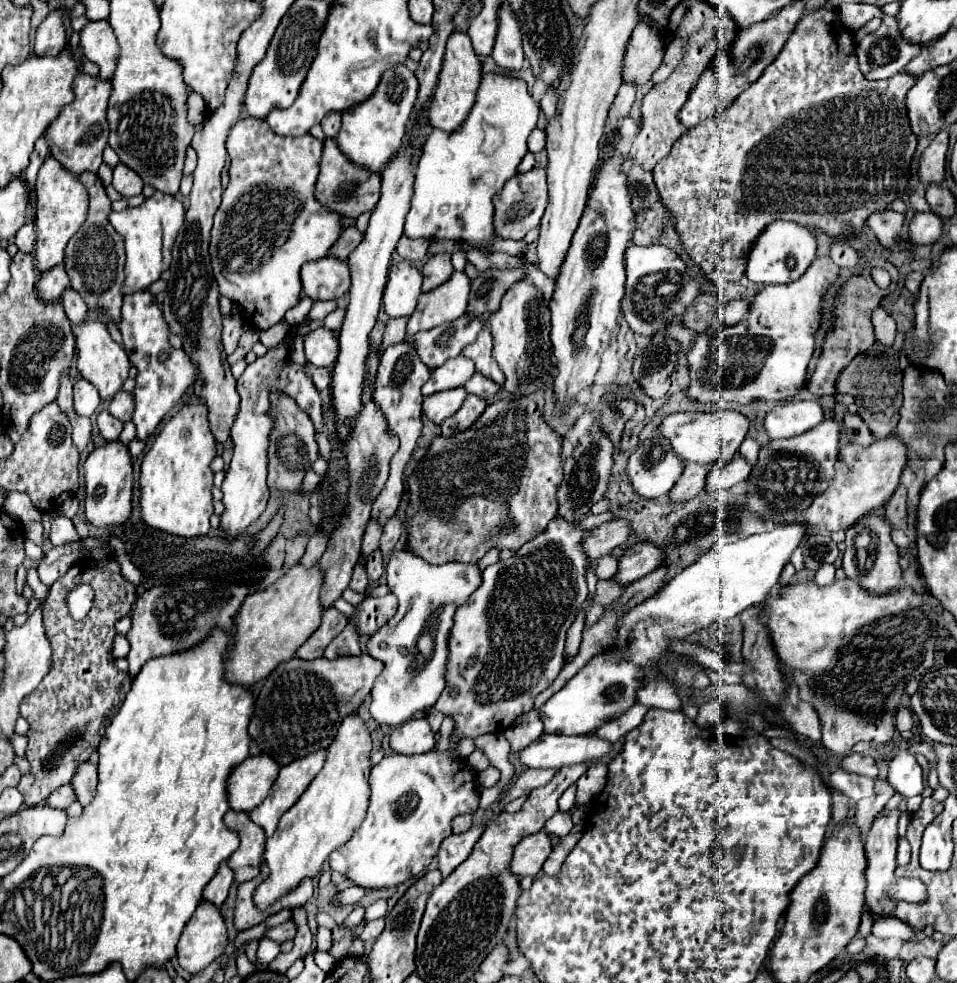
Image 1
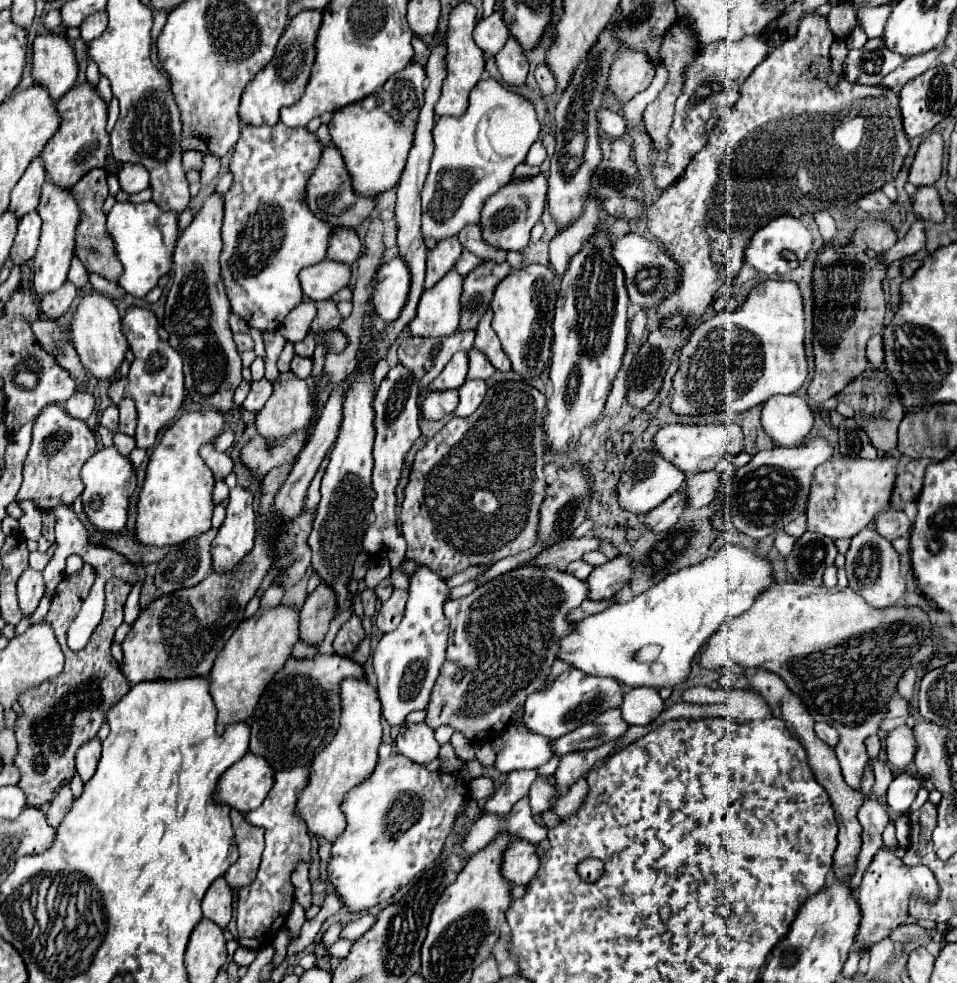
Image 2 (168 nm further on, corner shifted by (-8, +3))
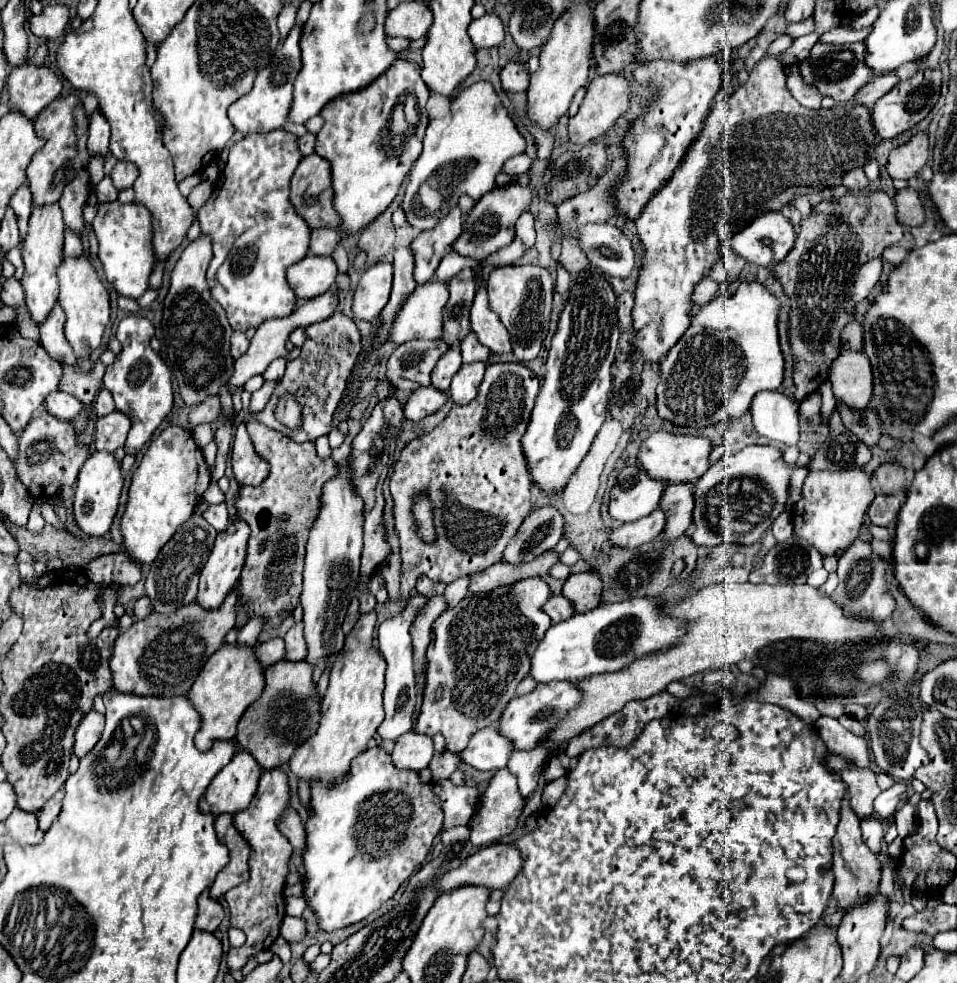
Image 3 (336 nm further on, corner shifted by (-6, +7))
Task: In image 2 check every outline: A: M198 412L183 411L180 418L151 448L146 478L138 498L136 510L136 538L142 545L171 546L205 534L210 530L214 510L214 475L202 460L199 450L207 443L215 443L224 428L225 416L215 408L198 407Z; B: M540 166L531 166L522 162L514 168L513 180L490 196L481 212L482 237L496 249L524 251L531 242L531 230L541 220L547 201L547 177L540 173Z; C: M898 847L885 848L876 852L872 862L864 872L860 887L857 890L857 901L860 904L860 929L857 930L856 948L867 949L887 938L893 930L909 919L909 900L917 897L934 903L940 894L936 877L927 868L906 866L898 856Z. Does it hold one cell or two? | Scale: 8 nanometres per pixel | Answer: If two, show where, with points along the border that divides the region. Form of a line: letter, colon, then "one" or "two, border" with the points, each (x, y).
A: one
B: two, border (540, 173), (526, 177), (513, 180)
C: one

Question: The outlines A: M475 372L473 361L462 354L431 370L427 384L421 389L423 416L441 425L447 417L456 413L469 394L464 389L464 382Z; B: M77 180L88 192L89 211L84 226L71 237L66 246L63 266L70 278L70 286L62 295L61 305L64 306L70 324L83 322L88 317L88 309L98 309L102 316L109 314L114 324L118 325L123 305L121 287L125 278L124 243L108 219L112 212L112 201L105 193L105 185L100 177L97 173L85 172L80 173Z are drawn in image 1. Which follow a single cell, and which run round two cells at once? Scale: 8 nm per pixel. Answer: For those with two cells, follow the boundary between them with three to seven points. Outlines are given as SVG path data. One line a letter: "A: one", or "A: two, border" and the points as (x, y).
A: two, border (462, 386), (451, 386), (424, 397)
B: two, border (70, 286), (81, 297), (89, 308)

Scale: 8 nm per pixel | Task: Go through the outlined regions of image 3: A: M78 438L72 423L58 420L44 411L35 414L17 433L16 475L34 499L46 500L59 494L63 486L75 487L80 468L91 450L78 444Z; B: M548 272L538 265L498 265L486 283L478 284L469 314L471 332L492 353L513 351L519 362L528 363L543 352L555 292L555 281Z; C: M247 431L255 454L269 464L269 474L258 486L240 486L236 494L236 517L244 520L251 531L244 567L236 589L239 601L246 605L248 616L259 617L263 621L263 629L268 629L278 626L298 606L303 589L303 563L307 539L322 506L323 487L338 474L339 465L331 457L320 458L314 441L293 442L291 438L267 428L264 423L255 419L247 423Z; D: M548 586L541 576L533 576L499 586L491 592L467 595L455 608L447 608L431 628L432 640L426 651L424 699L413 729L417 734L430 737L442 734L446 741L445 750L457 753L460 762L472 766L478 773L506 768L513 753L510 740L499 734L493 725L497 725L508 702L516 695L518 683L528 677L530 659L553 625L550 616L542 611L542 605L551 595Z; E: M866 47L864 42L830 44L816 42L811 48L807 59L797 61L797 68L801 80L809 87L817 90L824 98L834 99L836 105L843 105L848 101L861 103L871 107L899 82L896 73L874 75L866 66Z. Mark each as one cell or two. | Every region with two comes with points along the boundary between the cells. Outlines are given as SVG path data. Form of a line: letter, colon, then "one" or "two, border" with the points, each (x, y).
A: one
B: two, border (484, 284), (488, 305), (508, 332), (510, 345), (513, 350)
C: one
D: two, border (492, 727), (486, 726), (478, 729), (469, 738), (465, 747), (457, 753)
E: two, border (874, 76), (851, 98), (851, 101)

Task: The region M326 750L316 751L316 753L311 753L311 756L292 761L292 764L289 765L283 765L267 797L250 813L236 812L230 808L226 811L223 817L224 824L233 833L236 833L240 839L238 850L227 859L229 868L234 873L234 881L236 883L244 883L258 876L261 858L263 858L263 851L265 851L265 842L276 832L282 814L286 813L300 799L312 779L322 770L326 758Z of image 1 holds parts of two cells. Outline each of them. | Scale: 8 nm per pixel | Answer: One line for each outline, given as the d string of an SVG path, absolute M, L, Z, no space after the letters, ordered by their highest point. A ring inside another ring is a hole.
M326 750L316 751L311 753L311 756L283 765L267 797L248 813L250 820L264 829L266 840L276 832L282 814L300 799L312 779L322 770Z
M230 808L223 820L226 827L240 839L238 850L227 859L234 873L234 881L239 884L250 881L260 873L260 862L267 842L264 829L253 823L248 814Z

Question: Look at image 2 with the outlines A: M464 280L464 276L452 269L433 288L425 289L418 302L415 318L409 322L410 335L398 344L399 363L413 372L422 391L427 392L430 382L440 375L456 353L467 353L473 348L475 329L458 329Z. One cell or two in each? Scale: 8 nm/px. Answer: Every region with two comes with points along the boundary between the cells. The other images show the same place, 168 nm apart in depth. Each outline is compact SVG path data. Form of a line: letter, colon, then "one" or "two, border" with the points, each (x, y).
A: two, border (458, 330), (456, 329), (443, 336), (410, 335)

